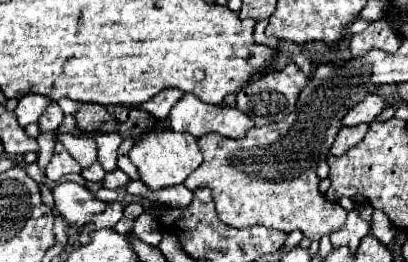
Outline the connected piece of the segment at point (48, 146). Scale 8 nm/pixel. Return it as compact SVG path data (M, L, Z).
M54 132L41 133L36 139L40 147L40 152L38 153L38 158L36 162L39 169L43 173L53 156L54 146L56 142L54 134Z

